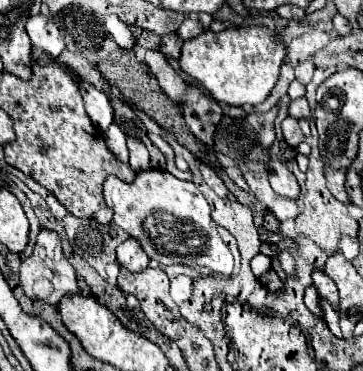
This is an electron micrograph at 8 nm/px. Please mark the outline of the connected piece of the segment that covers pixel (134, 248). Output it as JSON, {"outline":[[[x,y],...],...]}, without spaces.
{"outline":[[[126,239],[124,243],[118,245],[118,263],[122,267],[126,267],[130,273],[138,273],[138,271],[144,271],[150,263],[148,255],[142,251],[140,243],[136,239]]]}

